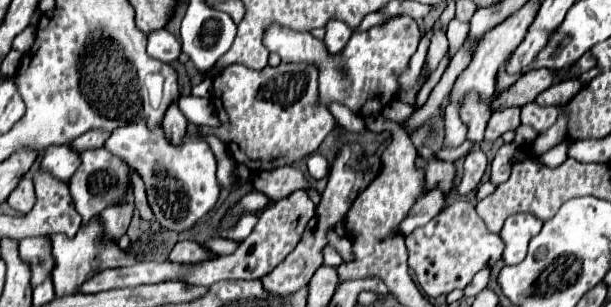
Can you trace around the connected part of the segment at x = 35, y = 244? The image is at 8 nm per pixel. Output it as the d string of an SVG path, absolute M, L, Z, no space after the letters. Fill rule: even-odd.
M23 238L19 242L19 254L23 260L31 262L33 278L31 284L41 284L47 276L53 272L53 256L51 256L51 244L47 238Z

